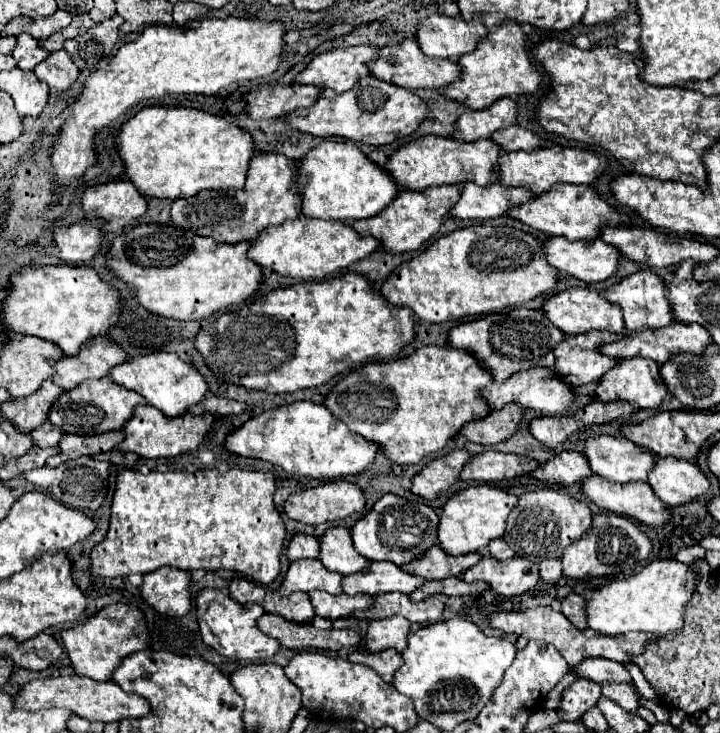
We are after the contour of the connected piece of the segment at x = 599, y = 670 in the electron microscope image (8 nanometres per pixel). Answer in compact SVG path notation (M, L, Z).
M590 658L582 662L582 666L572 668L578 672L580 678L590 678L598 684L604 682L618 682L618 684L632 684L630 672L624 668L624 664L602 660L602 658Z

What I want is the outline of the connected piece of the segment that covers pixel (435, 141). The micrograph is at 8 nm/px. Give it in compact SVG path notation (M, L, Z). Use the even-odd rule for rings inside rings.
M420 136L406 146L402 146L390 160L386 162L386 170L394 176L394 180L408 188L408 190L426 190L430 186L444 186L444 184L466 184L474 182L478 186L488 186L500 180L500 158L502 148L496 146L492 140L474 140L462 142L456 138L442 138L442 136Z

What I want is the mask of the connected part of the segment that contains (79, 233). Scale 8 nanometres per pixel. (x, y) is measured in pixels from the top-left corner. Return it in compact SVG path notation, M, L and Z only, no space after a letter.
M88 220L84 224L72 224L68 228L56 228L54 242L60 250L60 258L66 264L88 262L102 248L102 222Z

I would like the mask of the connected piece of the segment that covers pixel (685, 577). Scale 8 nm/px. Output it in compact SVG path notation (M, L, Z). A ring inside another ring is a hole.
M654 560L642 572L596 590L586 606L588 626L602 634L676 634L684 626L684 604L694 594L698 582L698 572L692 570L688 564L682 564L678 560Z

